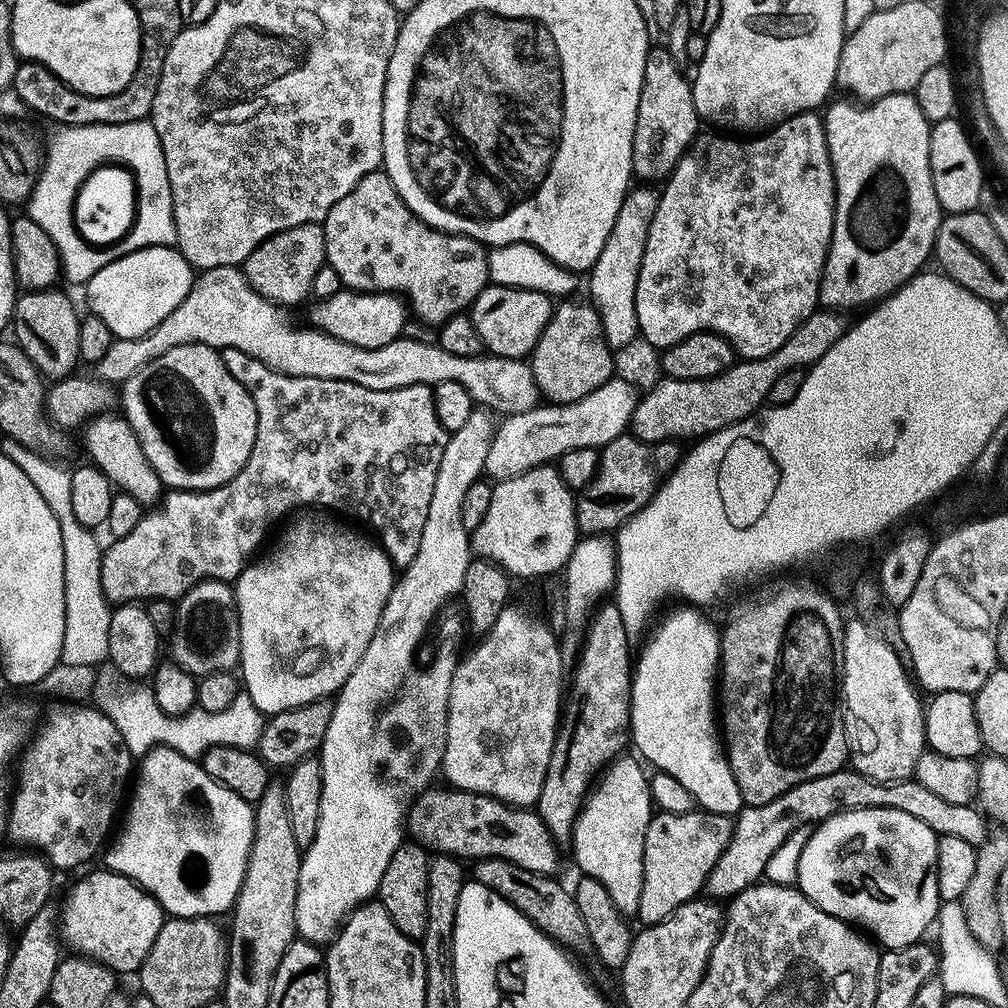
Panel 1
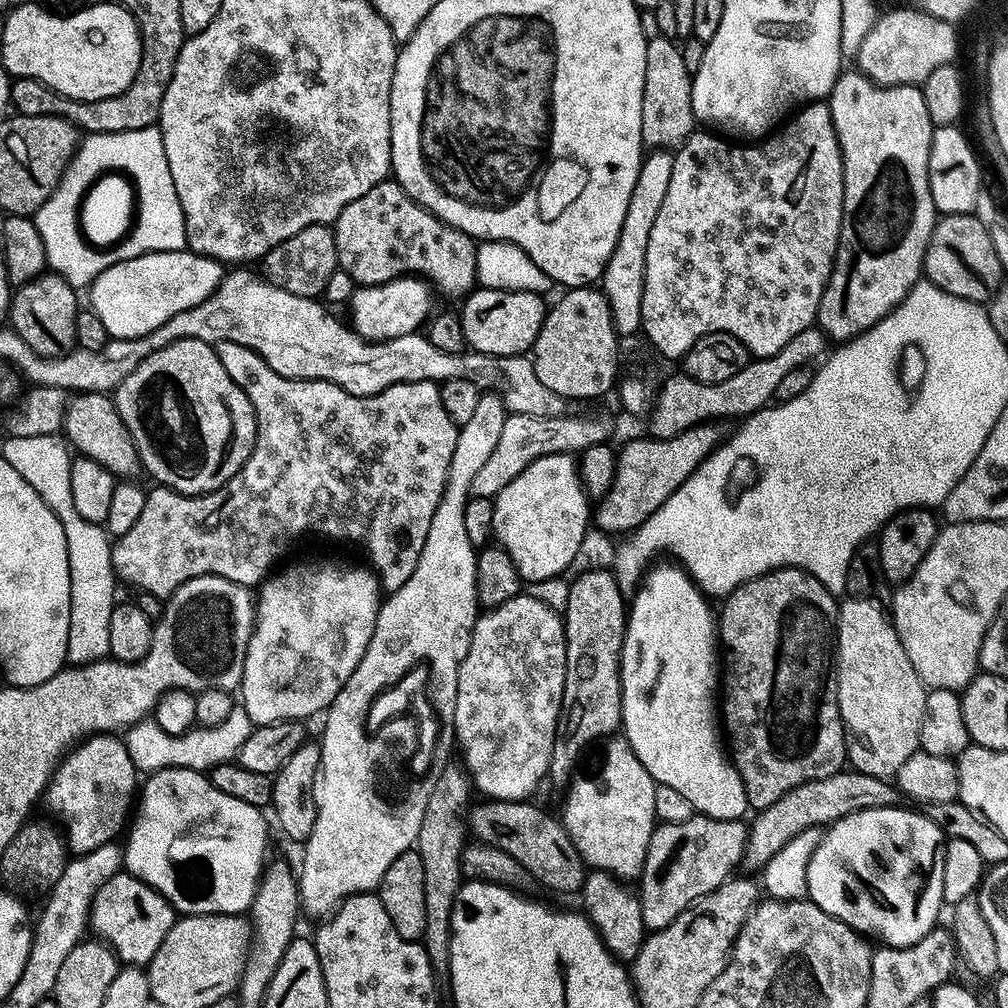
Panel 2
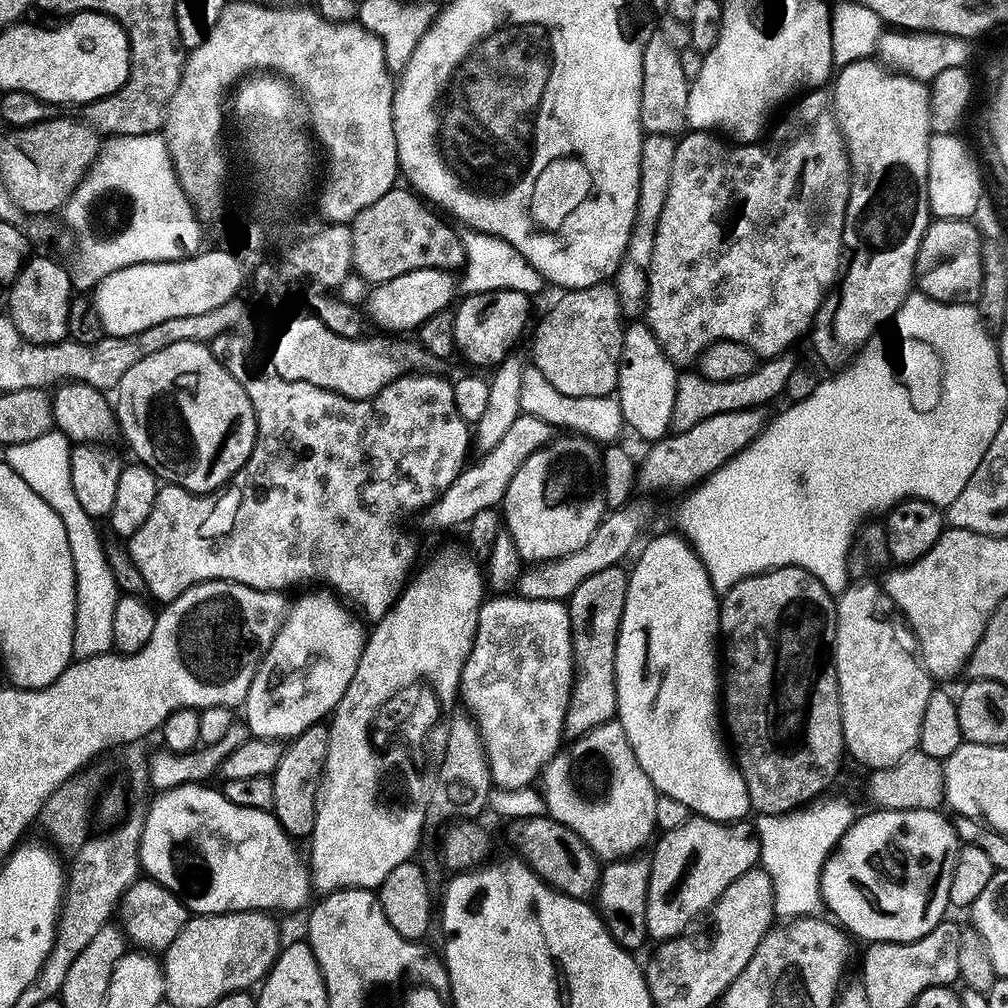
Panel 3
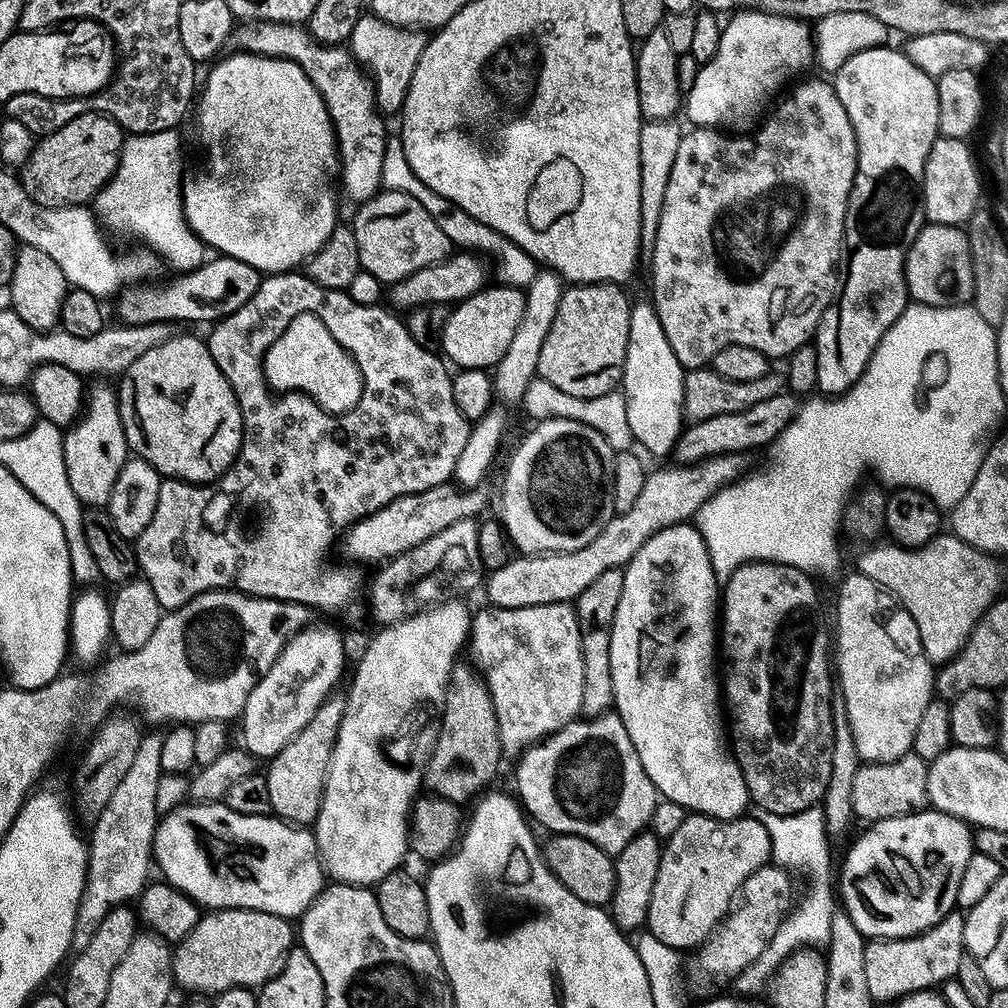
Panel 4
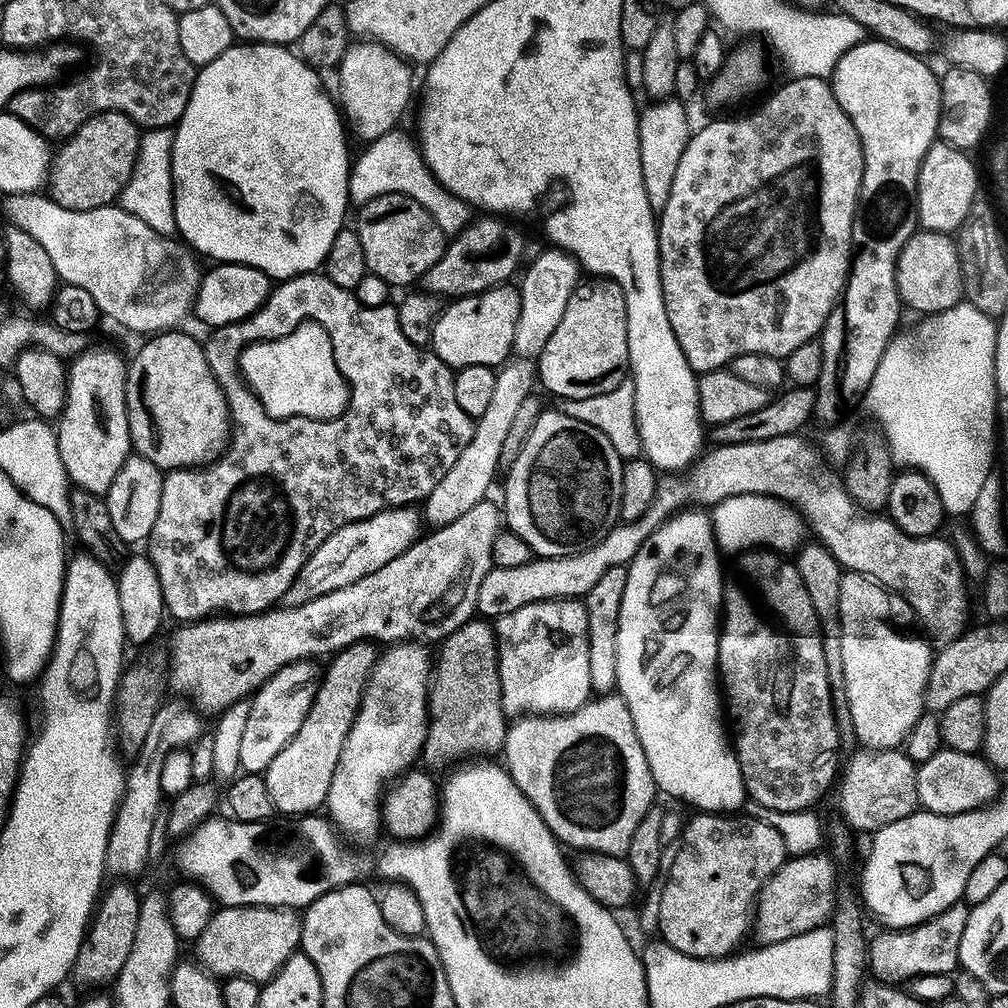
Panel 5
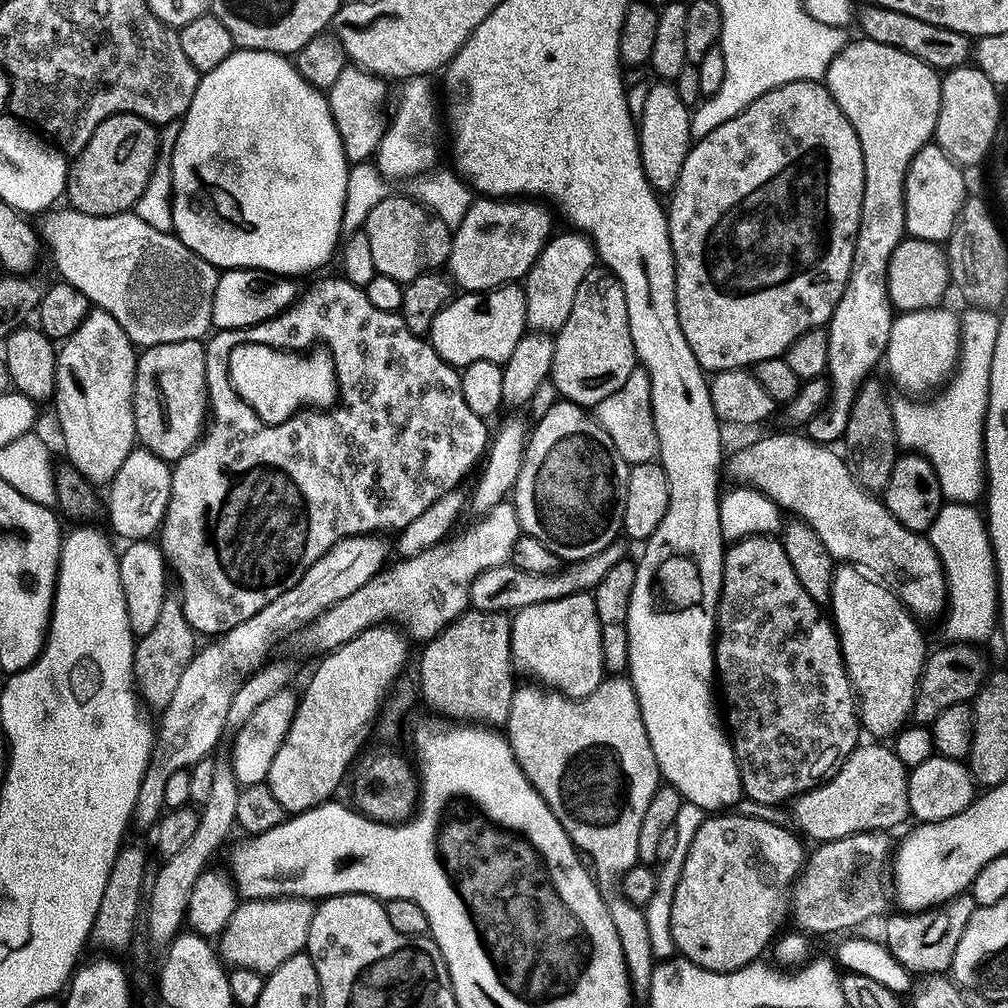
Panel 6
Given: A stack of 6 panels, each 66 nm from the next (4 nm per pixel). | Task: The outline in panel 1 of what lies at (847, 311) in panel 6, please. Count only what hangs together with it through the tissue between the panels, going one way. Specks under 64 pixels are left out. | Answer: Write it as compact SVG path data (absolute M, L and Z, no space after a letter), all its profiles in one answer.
M907 92L890 94L871 102L853 102L851 99L840 100L837 104L827 105L828 113L823 113L824 133L826 134L826 146L828 147L829 162L832 164L834 186L836 187L836 209L834 210L834 226L830 246L826 254L826 262L820 279L820 304L828 310L845 310L844 308L860 308L863 304L875 305L877 302L897 292L904 284L907 284L913 276L921 271L920 268L933 255L936 247L936 235L940 229L942 209L938 202L938 194L934 194L934 182L930 174L930 134L932 124L922 114L915 95Z

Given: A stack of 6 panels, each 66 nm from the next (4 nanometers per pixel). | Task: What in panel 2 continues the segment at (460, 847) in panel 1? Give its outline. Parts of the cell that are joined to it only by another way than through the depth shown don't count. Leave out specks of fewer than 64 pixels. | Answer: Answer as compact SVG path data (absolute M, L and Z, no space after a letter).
M489 799L488 804L473 803L470 808L470 832L481 844L498 846L498 850L506 850L510 858L518 858L522 866L536 879L537 885L542 889L549 888L552 892L574 892L579 893L583 886L586 875L584 859L578 854L570 834L565 830L563 823L556 820L544 808L532 804L528 800L493 800Z

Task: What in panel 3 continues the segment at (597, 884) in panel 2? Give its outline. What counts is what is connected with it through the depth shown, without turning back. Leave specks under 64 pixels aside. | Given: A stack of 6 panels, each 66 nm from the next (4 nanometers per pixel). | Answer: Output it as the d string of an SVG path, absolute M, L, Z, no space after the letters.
M634 854L621 860L609 861L600 874L600 884L594 894L597 911L604 925L619 945L628 951L636 952L648 940L646 926L646 894L649 890L650 858Z

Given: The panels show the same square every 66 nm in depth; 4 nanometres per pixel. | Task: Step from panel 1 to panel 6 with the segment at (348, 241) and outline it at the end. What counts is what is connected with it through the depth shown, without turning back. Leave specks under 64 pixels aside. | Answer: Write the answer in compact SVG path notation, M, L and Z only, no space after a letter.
M411 195L384 196L368 212L362 229L370 241L370 251L379 275L407 282L423 272L431 272L447 265L452 249L452 232L419 200Z

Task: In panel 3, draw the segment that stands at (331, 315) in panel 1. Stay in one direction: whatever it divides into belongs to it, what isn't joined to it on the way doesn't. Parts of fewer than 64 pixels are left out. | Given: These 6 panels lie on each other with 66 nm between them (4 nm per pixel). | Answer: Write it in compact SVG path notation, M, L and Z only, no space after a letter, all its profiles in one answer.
M423 268L371 285L366 301L367 319L372 319L378 327L385 328L388 331L385 333L388 334L408 334L411 328L412 331L419 329L420 324L430 318L430 314L438 314L438 310L448 308L451 300L457 299L458 280L452 276L455 275L446 268Z

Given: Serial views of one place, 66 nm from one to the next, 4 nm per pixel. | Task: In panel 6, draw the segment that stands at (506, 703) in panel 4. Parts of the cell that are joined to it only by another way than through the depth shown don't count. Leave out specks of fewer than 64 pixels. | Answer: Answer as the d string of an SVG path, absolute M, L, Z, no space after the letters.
M591 591L575 592L550 602L538 602L534 606L520 608L511 617L512 626L512 666L517 673L525 672L528 678L561 692L572 700L581 700L606 678L602 658L602 630L596 613L596 598Z

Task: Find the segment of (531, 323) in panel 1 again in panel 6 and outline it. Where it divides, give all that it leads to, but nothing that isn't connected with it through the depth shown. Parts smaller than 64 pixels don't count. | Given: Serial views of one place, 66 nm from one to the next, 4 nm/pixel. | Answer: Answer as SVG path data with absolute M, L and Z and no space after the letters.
M519 283L504 284L489 292L464 292L457 295L434 318L430 333L432 349L453 368L462 370L470 362L503 365L514 354L514 346L528 328L526 298Z

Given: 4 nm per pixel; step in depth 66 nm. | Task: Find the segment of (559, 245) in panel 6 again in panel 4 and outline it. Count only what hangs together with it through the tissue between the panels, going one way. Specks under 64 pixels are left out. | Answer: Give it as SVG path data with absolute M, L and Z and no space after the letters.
M551 270L537 271L534 282L528 284L524 292L522 322L518 322L518 330L514 330L514 338L504 357L496 363L491 377L495 395L499 399L501 396L504 400L523 401L530 382L537 379L538 354L542 354L542 342L546 342L546 334L550 334L550 326L554 322L554 314L564 289L561 276Z

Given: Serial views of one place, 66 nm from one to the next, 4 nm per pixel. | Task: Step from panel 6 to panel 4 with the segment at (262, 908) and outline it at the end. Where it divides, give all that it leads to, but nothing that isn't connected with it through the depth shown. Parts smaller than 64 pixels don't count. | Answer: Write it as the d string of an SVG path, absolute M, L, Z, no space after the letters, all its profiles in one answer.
M221 908L208 910L201 915L200 920L175 945L172 954L172 978L177 985L180 984L192 994L215 994L225 992L231 988L259 989L266 981L271 980L279 972L288 953L294 947L294 928L283 916L255 912L249 908Z

